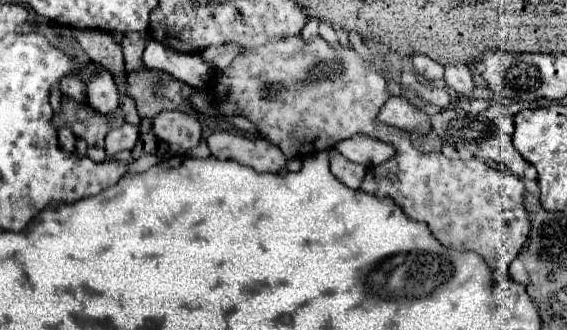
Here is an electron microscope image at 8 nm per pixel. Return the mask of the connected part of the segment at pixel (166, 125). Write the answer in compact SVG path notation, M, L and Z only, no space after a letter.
M162 111L152 119L154 135L170 145L170 151L184 155L196 147L202 137L202 127L194 115L182 111Z

